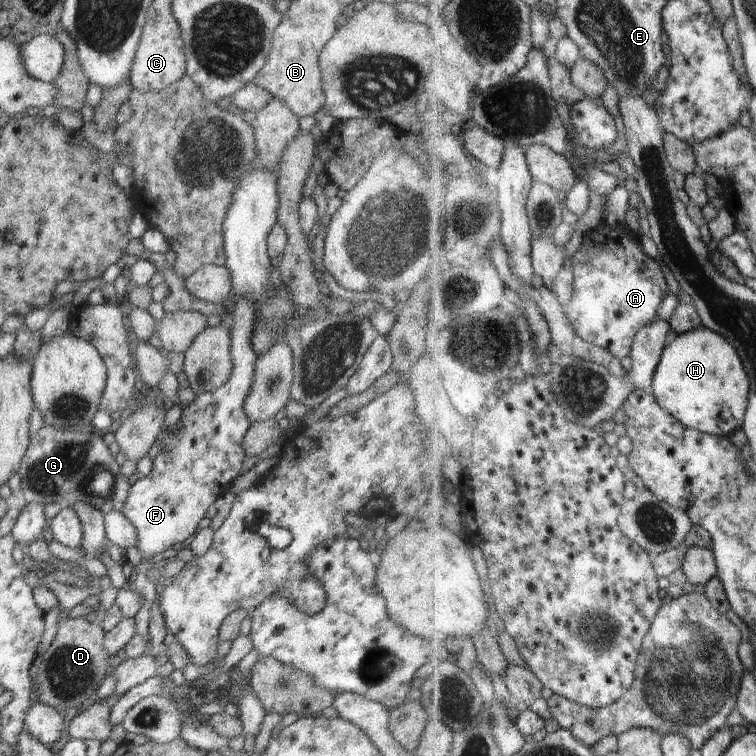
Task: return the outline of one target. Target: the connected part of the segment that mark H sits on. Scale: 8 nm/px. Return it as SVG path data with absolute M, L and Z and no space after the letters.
M706 326L675 335L664 351L651 389L668 412L700 432L731 436L744 429L751 402L751 376L739 350Z

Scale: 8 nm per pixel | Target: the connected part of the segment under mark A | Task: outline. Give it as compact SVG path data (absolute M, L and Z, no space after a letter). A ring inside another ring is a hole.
M606 215L596 228L585 233L582 247L572 257L574 291L572 301L565 306L565 309L576 332L584 340L610 350L614 356L621 359L631 356L634 341L640 330L656 320L656 316L671 290L662 264L658 260L650 258L640 248L638 233L632 231L632 228L620 219L612 226L609 218L610 216Z

